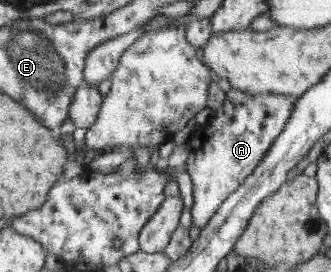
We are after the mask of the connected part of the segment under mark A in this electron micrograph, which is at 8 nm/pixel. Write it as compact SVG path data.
M232 87L220 110L213 112L212 121L200 126L187 142L187 172L193 182L192 227L204 229L232 194L235 194L283 132L294 108L289 95L264 93L251 95Z

